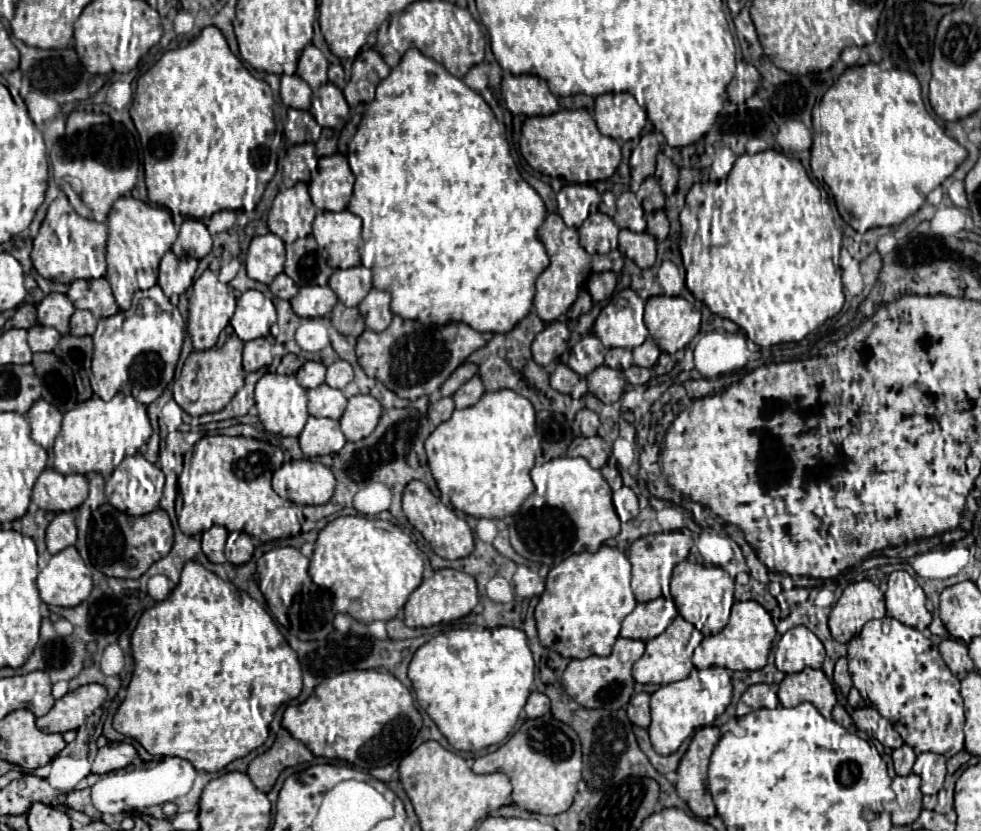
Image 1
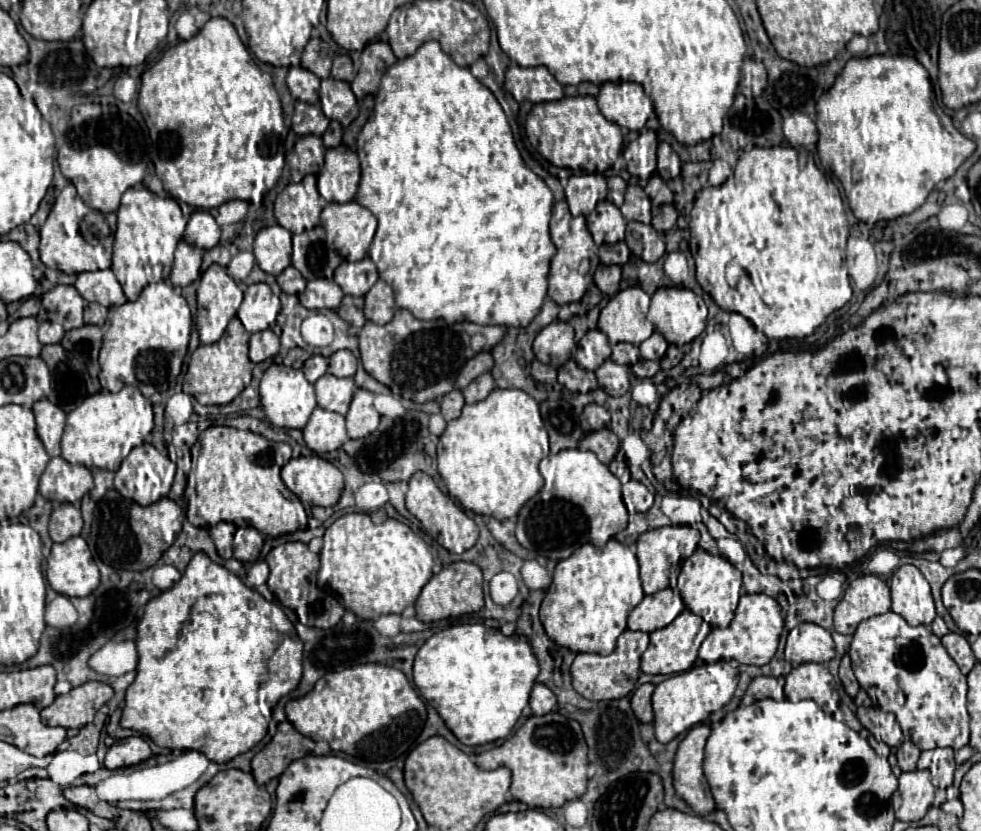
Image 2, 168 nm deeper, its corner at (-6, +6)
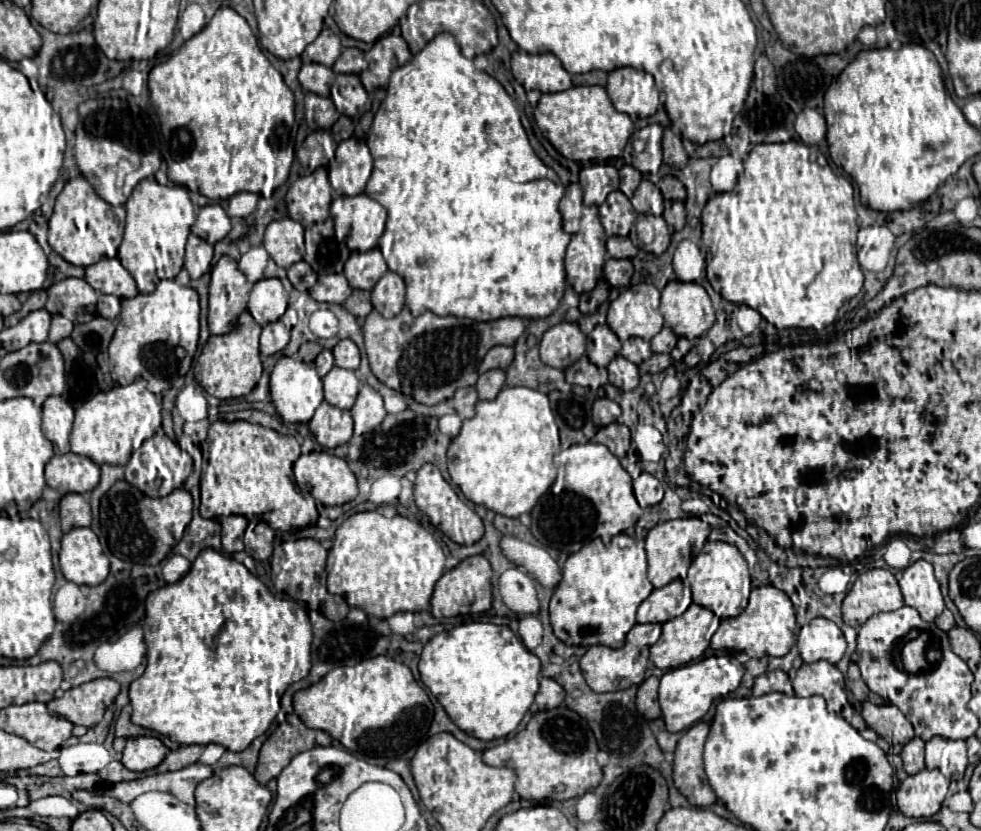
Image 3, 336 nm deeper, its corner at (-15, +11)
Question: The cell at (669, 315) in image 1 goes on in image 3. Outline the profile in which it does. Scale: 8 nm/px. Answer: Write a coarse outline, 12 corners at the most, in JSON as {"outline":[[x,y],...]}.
{"outline":[[669,281],[661,315],[679,337],[697,339],[715,323],[707,291]]}

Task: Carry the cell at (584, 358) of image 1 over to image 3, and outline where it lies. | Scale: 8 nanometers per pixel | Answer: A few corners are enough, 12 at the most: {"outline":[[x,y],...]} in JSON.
{"outline":[[607,325],[587,335],[587,357],[607,367],[621,341]]}

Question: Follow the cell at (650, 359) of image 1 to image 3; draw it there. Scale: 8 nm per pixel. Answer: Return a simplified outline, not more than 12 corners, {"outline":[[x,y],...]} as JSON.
{"outline":[[663,327],[651,339],[653,353],[671,353],[677,335],[671,327]]}

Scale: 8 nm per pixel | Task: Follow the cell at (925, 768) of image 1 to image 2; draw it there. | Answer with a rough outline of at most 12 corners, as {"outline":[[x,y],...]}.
{"outline":[[952,748],[924,750],[918,770],[930,770],[932,784],[946,788],[954,780]]}

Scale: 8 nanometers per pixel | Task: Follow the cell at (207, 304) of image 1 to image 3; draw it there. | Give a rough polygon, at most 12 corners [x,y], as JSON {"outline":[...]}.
{"outline":[[235,259],[217,261],[209,331],[231,331],[251,287]]}

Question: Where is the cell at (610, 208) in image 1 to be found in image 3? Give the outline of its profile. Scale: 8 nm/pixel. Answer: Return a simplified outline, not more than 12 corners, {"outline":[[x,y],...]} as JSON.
{"outline":[[631,165],[621,167],[621,189],[631,197],[637,185],[641,183],[641,175]]}

